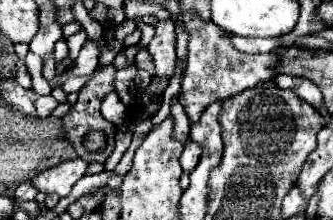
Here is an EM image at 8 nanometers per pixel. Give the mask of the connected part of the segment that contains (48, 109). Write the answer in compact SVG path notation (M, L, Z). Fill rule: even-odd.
M32 96L32 104L36 108L36 114L40 114L42 118L50 116L54 112L54 108L58 106L58 102L52 96Z

